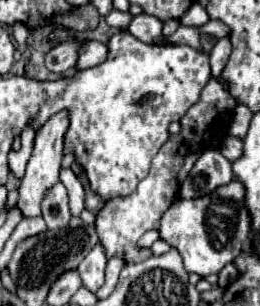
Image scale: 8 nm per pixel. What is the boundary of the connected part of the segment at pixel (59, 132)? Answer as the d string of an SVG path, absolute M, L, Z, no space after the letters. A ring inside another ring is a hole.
M57 113L35 135L33 155L27 163L27 173L25 173L25 177L21 179L21 185L19 185L17 207L21 209L23 217L39 217L41 215L41 201L43 201L45 193L59 181L61 159L63 159L63 135L65 135L67 127L69 127L67 113Z

